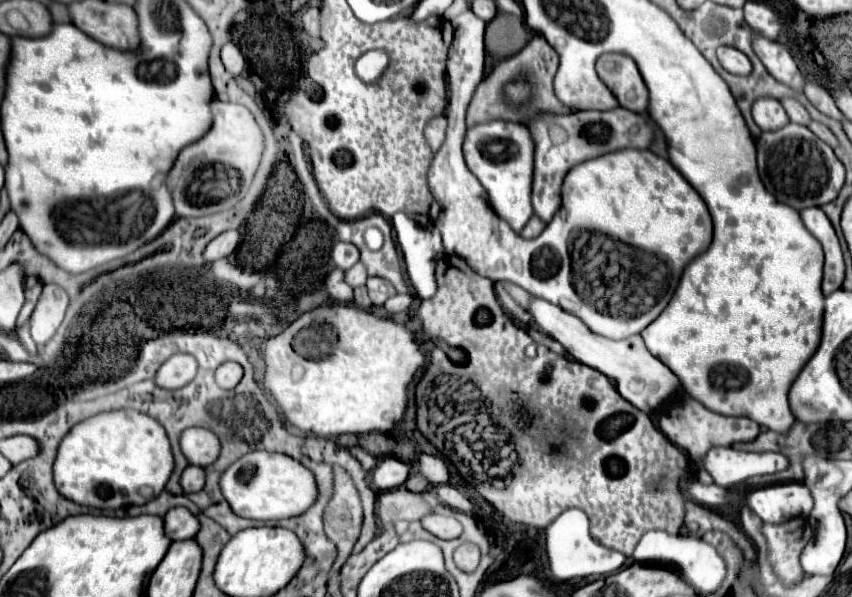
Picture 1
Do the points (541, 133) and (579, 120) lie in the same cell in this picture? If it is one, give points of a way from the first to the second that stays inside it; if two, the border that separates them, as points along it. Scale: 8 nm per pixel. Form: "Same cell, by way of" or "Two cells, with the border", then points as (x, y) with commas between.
Same cell, by way of (542, 129)

